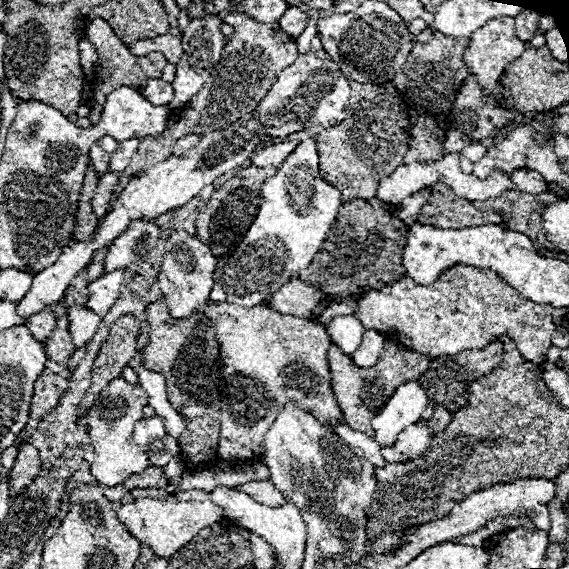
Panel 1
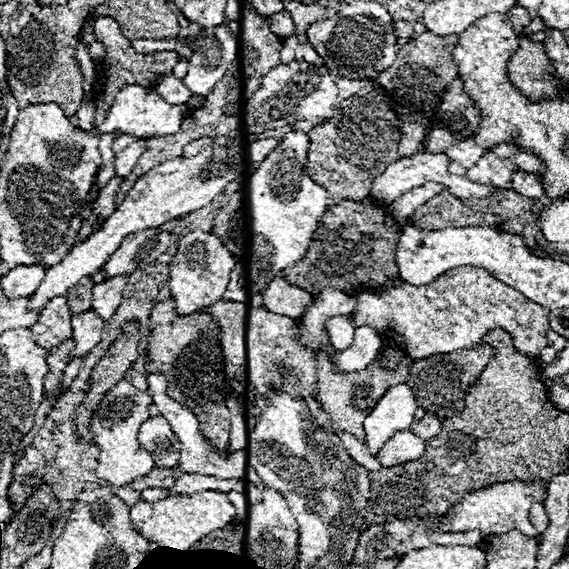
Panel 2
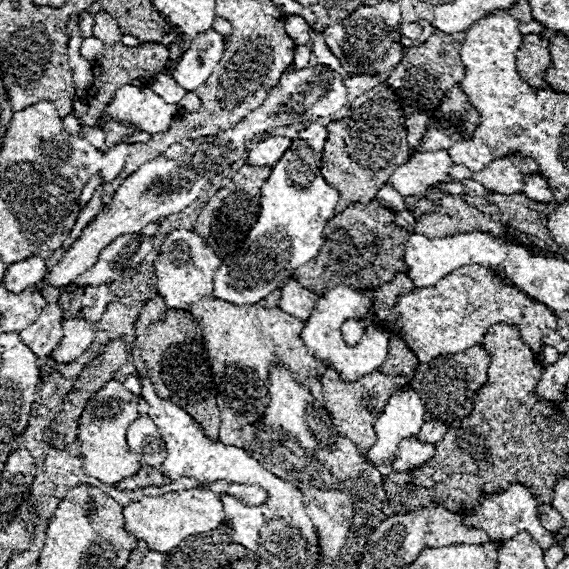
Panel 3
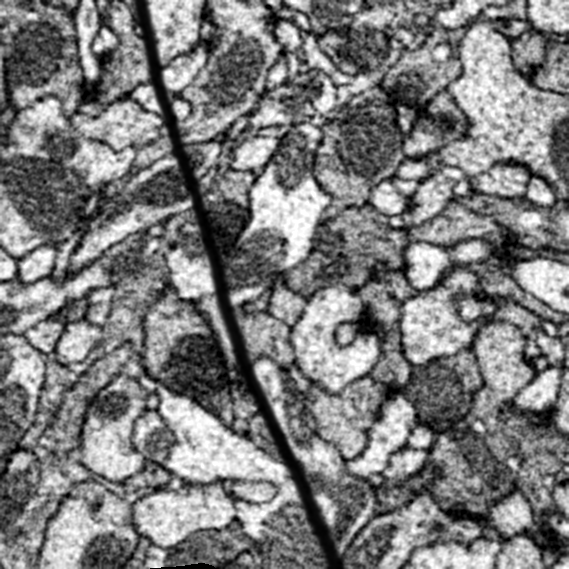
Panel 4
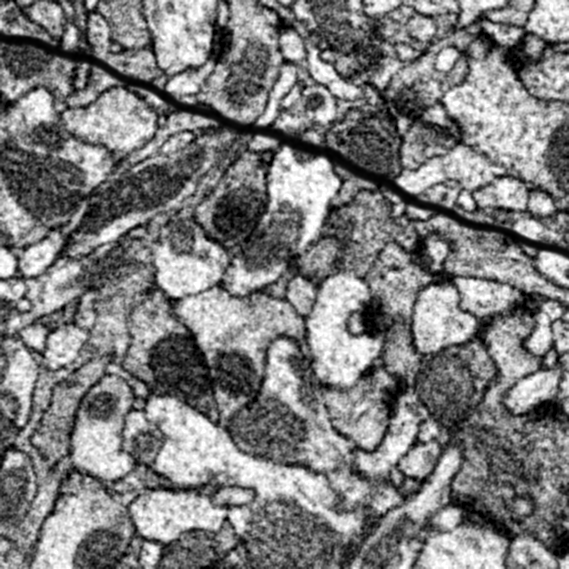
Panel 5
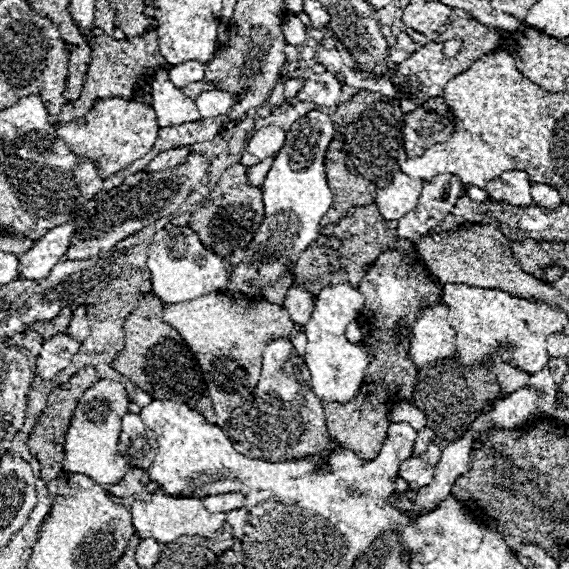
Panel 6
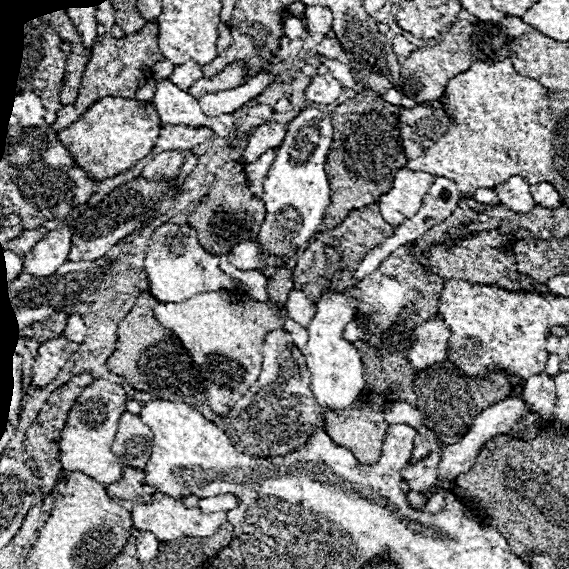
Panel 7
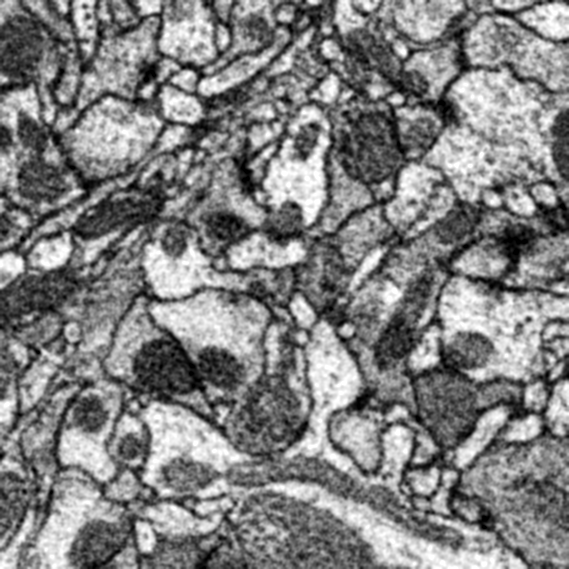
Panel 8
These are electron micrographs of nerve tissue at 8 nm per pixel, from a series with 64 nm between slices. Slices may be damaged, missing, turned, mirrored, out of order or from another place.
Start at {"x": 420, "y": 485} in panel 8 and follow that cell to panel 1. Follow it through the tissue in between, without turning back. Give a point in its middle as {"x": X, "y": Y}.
{"x": 415, "y": 439}

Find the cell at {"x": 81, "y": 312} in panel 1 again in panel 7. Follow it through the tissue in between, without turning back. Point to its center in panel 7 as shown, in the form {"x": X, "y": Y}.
{"x": 54, "y": 354}

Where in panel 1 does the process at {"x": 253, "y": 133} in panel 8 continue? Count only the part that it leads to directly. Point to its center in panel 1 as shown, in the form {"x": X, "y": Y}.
{"x": 275, "y": 155}

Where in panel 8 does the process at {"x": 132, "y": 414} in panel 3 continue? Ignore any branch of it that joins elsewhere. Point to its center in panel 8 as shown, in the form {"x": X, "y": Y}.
{"x": 83, "y": 440}

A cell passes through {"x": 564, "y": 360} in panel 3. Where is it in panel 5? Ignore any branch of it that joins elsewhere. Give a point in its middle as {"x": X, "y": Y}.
{"x": 531, "y": 391}

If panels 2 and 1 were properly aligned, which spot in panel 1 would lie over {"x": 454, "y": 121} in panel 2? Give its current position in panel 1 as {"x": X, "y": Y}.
{"x": 461, "y": 121}

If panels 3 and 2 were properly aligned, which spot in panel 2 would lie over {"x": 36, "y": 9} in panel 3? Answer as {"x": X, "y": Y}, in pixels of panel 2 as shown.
{"x": 39, "y": 9}

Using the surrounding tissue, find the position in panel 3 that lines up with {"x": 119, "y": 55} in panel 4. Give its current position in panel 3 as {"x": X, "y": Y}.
{"x": 105, "y": 60}

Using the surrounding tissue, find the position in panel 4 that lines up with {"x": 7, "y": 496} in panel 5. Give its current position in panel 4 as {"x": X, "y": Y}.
{"x": 10, "y": 497}

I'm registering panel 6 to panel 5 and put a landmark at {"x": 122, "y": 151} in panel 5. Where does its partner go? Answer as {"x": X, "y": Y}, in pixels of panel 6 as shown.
{"x": 119, "y": 160}

